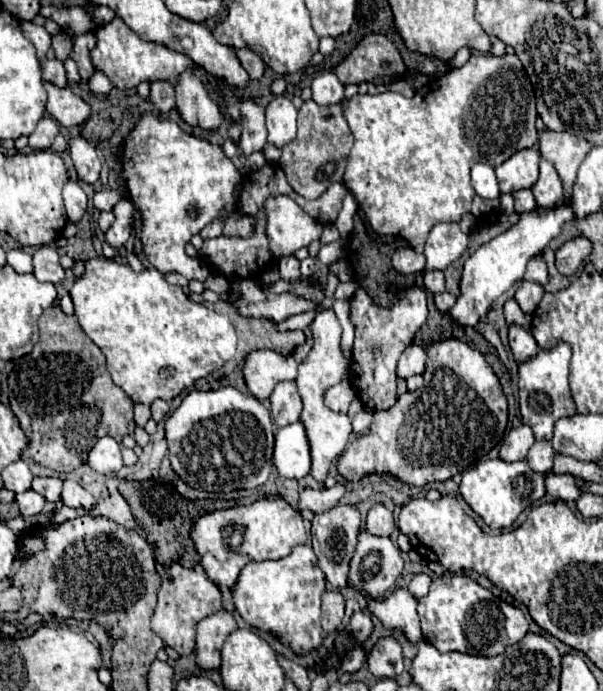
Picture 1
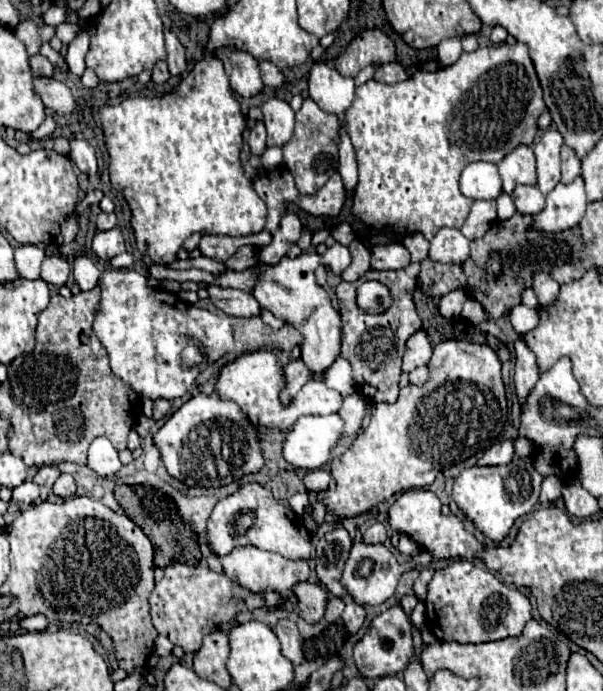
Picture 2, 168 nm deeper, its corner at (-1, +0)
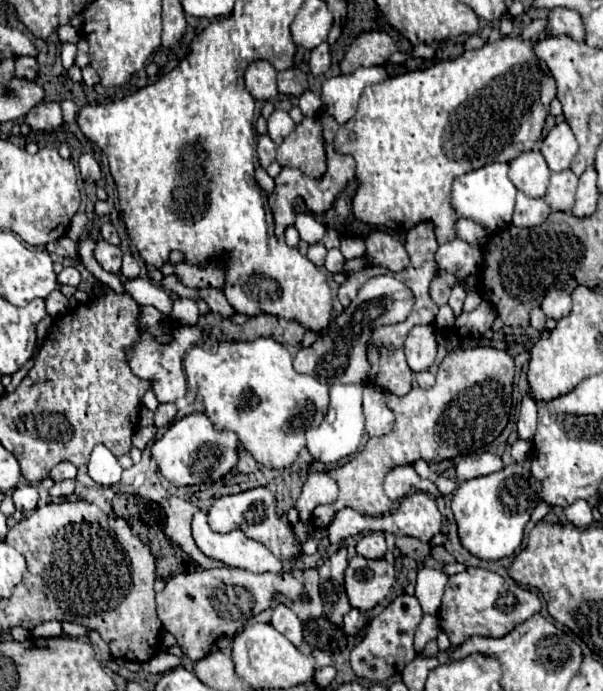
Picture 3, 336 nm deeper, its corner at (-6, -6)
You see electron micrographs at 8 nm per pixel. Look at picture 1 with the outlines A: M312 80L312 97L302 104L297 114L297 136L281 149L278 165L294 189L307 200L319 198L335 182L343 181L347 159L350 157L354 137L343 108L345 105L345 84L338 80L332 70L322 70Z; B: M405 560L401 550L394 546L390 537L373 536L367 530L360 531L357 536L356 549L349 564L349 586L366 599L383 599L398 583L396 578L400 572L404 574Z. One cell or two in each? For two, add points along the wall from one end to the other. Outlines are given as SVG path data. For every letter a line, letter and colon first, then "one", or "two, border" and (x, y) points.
A: two, border (311, 99), (320, 105), (330, 105), (344, 101)
B: one

